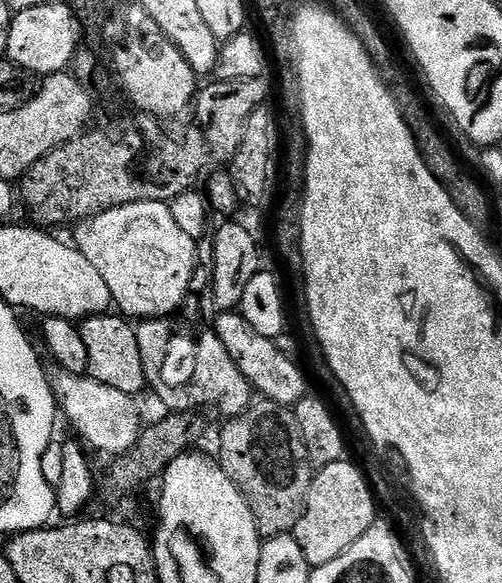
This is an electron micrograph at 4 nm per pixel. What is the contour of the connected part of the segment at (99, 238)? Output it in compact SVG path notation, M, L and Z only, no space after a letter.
M148 200L147 202L135 202L134 204L124 204L122 208L108 208L105 212L99 212L96 216L91 216L87 220L82 220L72 229L73 238L72 243L75 247L81 251L91 260L92 265L99 270L100 275L107 282L107 286L110 287L110 294L112 296L112 303L120 309L126 317L134 318L138 321L151 320L157 317L172 317L172 312L184 302L185 298L190 295L189 287L191 286L191 280L193 271L195 270L197 262L197 241L187 238L187 234L183 234L183 230L176 224L175 218L171 218L171 210L168 203L164 200Z

